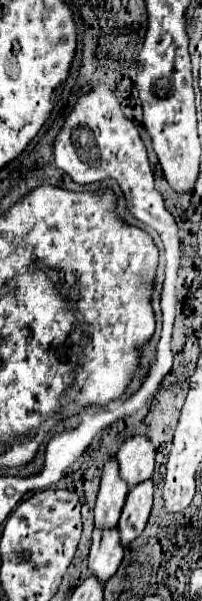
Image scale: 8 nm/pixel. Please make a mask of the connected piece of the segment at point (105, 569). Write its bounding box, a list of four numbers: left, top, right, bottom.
[89,529,123,581]

